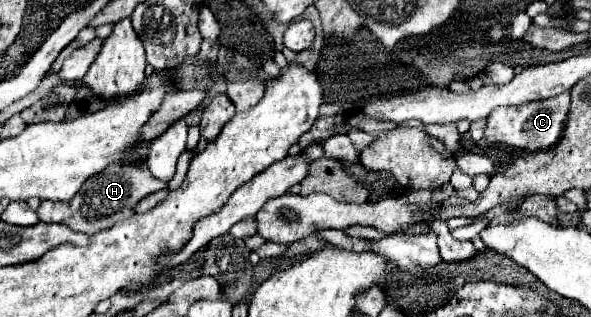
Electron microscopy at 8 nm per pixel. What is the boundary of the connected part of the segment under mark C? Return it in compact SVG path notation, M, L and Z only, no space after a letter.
M567 92L567 94L559 94L555 98L527 102L523 106L495 108L495 112L491 112L491 116L487 118L487 128L485 128L483 138L489 144L507 144L511 148L521 148L521 150L529 150L529 152L547 150L553 144L557 144L563 134L569 104L571 104L571 100L569 100L569 92Z

